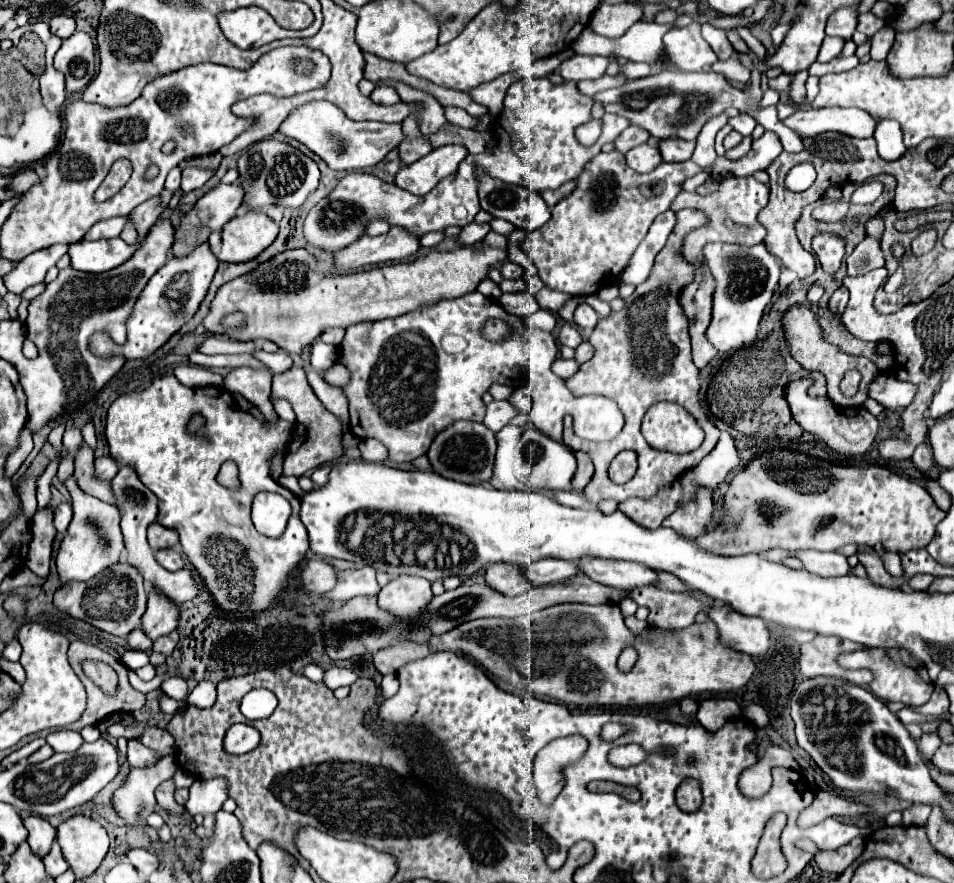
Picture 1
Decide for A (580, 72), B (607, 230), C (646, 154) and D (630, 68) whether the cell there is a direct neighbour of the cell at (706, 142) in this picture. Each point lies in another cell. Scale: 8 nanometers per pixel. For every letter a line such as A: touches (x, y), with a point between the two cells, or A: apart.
A: apart
B: touches (698, 163)
C: apart
D: apart

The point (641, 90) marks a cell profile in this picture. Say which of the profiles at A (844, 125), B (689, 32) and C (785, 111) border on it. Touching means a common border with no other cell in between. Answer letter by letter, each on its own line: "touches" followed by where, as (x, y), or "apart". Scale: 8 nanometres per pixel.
A: touches (791, 130)
B: touches (684, 71)
C: touches (777, 113)

